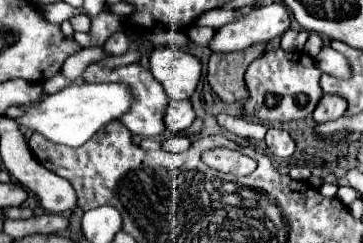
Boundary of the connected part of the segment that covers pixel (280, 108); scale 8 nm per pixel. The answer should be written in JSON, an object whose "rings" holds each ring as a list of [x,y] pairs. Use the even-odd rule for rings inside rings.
{"rings":[[[281,49],[265,53],[263,57],[255,59],[249,69],[245,71],[245,87],[249,91],[249,97],[245,101],[245,117],[259,119],[263,123],[269,121],[297,121],[309,117],[319,99],[323,97],[323,89],[319,85],[321,71],[317,69],[317,63],[313,57],[295,51],[285,53]]]}

